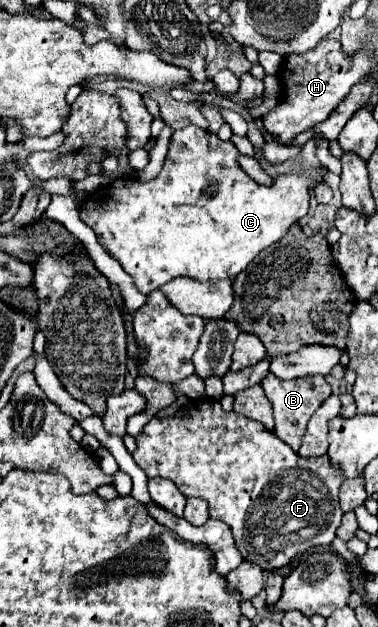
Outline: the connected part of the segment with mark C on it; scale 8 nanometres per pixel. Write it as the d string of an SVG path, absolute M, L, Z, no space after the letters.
M189 124L185 128L179 128L175 130L175 134L171 136L169 140L169 152L167 152L167 158L165 158L165 164L161 168L161 172L153 178L153 180L147 180L147 182L141 182L137 178L117 178L115 182L111 182L109 186L103 186L101 190L97 190L95 194L91 194L87 198L87 202L81 206L81 220L91 226L99 238L99 242L105 246L105 250L117 258L117 262L123 266L123 270L133 278L135 286L139 288L139 292L143 294L149 294L151 290L167 284L169 280L177 278L177 276L189 276L189 278L195 278L199 282L205 282L205 280L217 280L217 278L235 278L239 272L243 272L251 262L253 258L269 248L271 244L279 242L291 224L295 224L299 218L303 218L307 212L309 212L309 200L311 200L311 192L313 192L313 186L323 182L327 170L325 168L307 168L303 172L291 172L291 174L285 174L285 176L277 176L273 178L273 184L271 186L263 186L263 184L257 184L247 172L243 172L243 168L239 166L239 158L241 158L241 152L237 150L237 146L233 142L223 142L219 140L215 134L195 126L195 124Z

